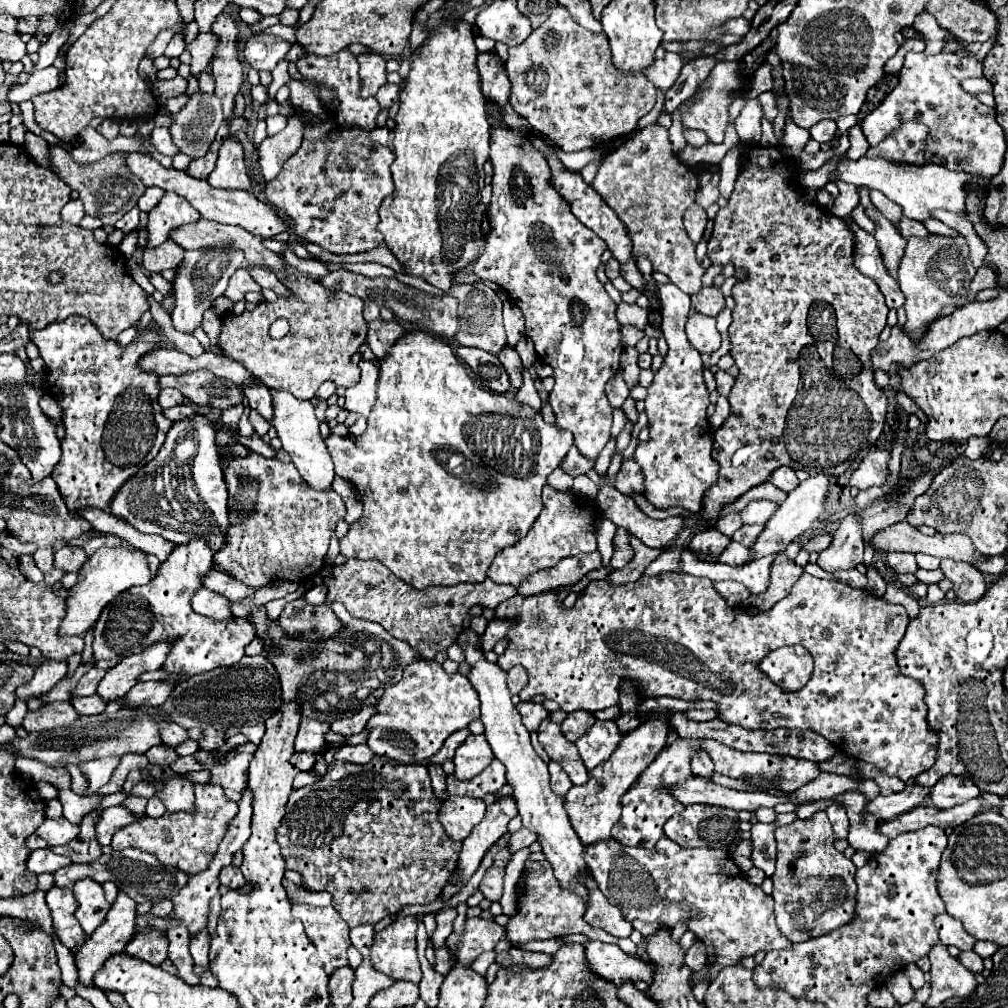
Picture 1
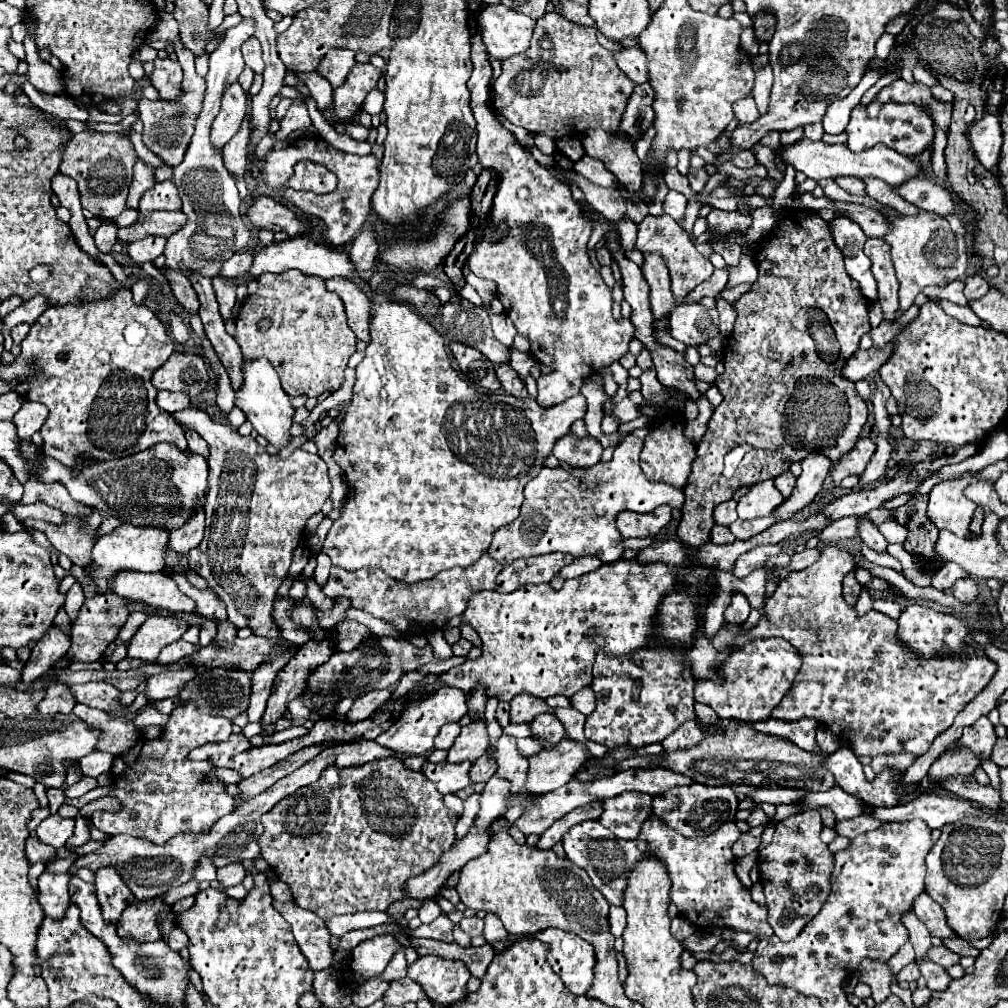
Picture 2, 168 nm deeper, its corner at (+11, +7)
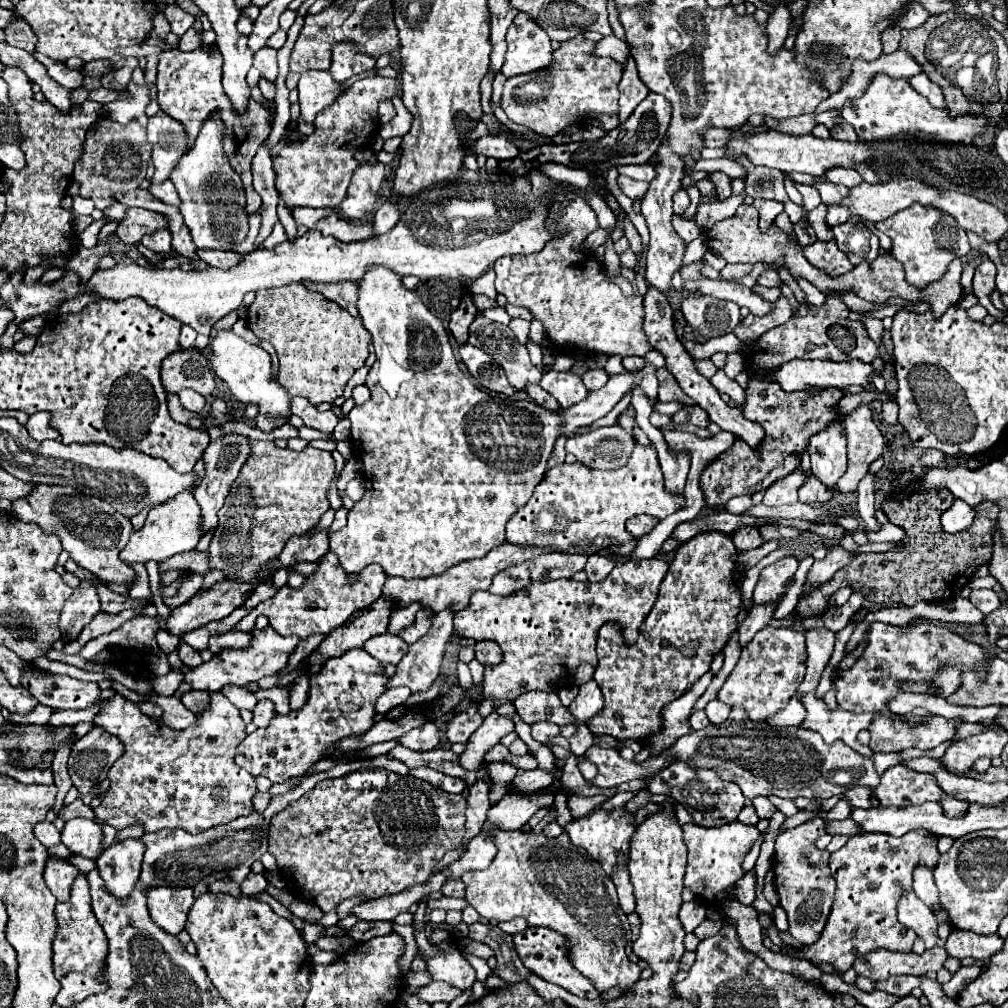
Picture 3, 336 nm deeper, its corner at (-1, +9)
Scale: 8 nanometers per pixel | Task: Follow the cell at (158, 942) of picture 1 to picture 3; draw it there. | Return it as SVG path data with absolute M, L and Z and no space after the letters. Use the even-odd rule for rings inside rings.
M151 888L147 892L147 908L151 920L169 934L179 934L183 930L191 906L191 888Z

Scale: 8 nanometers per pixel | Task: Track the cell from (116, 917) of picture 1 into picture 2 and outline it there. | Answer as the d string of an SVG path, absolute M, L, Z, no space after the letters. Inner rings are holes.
M111 866L95 872L95 894L101 904L101 910L105 912L105 918L111 918L111 922L117 922L121 912L135 900L131 890L125 886L123 878L117 876L117 870Z

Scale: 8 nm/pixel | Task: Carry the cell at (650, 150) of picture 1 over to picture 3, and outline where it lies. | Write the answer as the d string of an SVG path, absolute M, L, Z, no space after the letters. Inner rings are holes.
M697 260L697 262L691 262L691 264L687 264L687 266L683 266L679 272L681 272L681 278L683 278L683 282L691 282L691 280L703 280L705 276L701 274L701 266L703 266L705 262L703 260Z

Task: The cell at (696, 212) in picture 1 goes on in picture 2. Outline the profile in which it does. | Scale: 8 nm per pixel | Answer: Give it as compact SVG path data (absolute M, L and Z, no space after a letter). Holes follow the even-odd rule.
M669 192L663 202L663 212L669 214L673 220L681 220L687 208L687 198L679 192Z

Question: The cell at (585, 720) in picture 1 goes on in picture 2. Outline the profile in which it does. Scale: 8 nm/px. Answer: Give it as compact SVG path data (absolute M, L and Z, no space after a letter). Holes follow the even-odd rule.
M539 714L531 722L531 738L549 740L551 746L555 746L563 738L563 734L565 734L565 728L553 714Z

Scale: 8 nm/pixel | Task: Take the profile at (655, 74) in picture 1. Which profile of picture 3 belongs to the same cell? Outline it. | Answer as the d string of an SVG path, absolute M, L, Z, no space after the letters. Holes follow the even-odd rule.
M617 36L603 38L597 44L597 52L599 52L599 56L611 56L611 58L615 58L619 64L625 64L631 58L629 44L625 40L619 40Z

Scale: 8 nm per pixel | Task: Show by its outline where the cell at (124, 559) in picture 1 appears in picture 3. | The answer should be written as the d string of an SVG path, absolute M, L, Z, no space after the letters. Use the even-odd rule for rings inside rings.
M181 492L173 500L151 508L151 512L147 514L145 526L141 530L135 530L127 546L121 550L123 560L141 562L141 564L155 560L161 564L179 552L189 552L197 546L199 538L203 536L199 526L201 526L201 510L197 508L197 502L193 500L193 492Z

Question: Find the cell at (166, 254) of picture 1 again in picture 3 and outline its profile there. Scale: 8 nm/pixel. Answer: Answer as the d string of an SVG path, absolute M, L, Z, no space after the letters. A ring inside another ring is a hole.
M161 230L161 232L153 232L153 234L147 234L143 236L141 244L153 252L159 252L159 254L169 254L171 252L171 236L169 236L169 230Z

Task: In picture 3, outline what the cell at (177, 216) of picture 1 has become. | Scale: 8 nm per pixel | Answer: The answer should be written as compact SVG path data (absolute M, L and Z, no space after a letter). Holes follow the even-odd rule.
M165 180L161 184L151 184L149 186L149 192L161 200L163 204L171 204L171 206L179 206L181 204L181 198L177 196L177 190L173 188L173 182L171 180Z

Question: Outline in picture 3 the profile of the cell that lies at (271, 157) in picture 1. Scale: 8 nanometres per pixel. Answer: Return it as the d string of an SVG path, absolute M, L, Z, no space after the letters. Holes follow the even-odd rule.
M309 70L303 72L299 78L299 106L301 106L301 118L307 122L313 122L315 116L333 104L333 100L343 92L341 84L337 84L329 72Z

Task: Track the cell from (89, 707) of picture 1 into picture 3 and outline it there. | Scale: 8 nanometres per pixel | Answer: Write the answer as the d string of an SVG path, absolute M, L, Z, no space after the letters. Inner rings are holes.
M93 726L83 738L79 738L67 762L69 776L79 794L87 794L93 784L103 782L109 768L123 752L125 744L99 726Z

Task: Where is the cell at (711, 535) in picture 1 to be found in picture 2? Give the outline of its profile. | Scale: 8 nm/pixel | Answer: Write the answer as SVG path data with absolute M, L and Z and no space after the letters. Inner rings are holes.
M713 526L713 530L711 530L711 542L713 544L731 544L731 542L735 542L735 538L733 538L733 534L731 534L729 528L725 528L725 526Z

